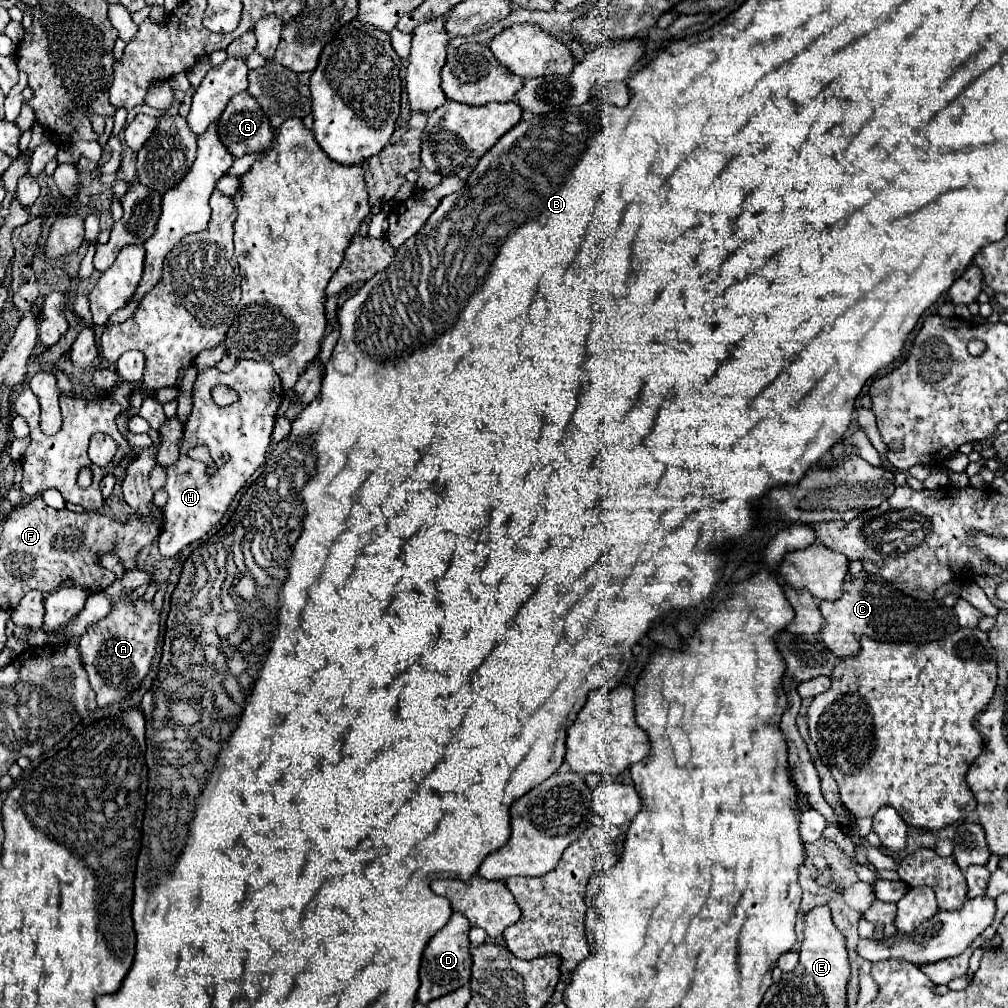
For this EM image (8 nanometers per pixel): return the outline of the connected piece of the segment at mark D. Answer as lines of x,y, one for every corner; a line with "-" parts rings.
452,914
448,924
432,936
428,942
424,956
422,956
422,966
420,966
420,988
418,988
418,1002
428,1004
434,998
440,998
452,990
462,988
464,984
470,982
470,970
472,970
472,958
470,958
470,940
468,940
468,930
470,924
462,914

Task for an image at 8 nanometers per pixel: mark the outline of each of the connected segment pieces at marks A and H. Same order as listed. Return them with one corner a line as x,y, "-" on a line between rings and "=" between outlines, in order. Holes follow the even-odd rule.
118,600
116,608
106,618
86,628
86,634
80,638
80,656
96,692
98,706
124,704
126,698
130,698
130,694
140,686
154,658
158,630
158,614
154,614
152,604
146,604
144,600
=
240,360
236,364
236,368
228,374
220,372
218,368
200,370
198,378
194,382
194,388
192,388
192,396
194,396
194,408
192,408
192,414
188,416
188,420
184,422
184,434
182,434
182,440
180,440
180,458
172,466
166,466
168,478
166,478
166,484
162,488
168,494
168,502
162,506
164,520
162,520
162,530
160,530
160,536
158,536
158,550
160,550
162,556
168,556
168,558
176,556
184,546
188,546
188,544
200,540
204,534
208,534
220,522
220,518
228,510
228,506
230,506
232,498
236,496
236,492
246,484
246,480
264,462
266,450
272,442
272,428
274,428
276,416
278,416
278,408
284,400
284,388
282,388
280,376
274,372
270,362
-
220,384
236,390
238,402
234,402
230,406
218,406
212,400
212,388
220,386
-
194,446
206,446
210,450
212,458
218,464
218,474
214,478
206,476
204,462
198,462
198,460
192,460
192,458
186,456
186,452
-
226,452
230,454
228,462
222,460
222,454
226,454

